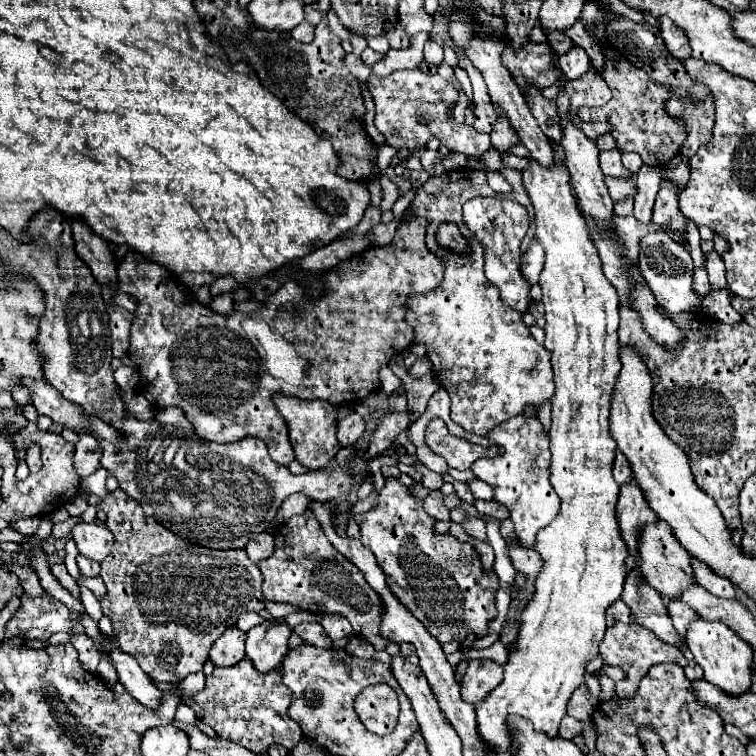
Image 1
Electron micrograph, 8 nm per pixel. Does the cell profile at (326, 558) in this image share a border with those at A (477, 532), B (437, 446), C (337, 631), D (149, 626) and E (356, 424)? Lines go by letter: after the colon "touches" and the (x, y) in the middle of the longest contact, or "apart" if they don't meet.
A: apart
B: apart
C: touches (343, 616)
D: touches (262, 580)
E: apart

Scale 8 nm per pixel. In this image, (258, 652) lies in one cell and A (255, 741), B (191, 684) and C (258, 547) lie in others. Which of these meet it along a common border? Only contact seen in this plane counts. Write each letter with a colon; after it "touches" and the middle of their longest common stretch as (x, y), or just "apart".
A: touches (257, 668)
B: apart
C: apart

